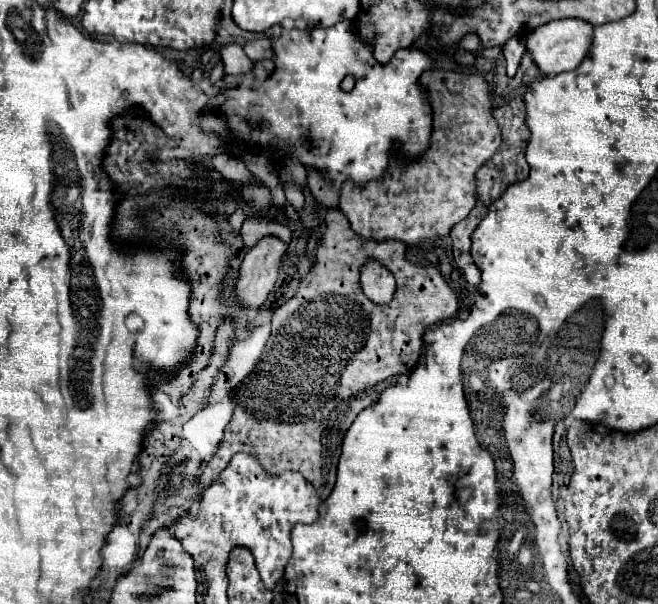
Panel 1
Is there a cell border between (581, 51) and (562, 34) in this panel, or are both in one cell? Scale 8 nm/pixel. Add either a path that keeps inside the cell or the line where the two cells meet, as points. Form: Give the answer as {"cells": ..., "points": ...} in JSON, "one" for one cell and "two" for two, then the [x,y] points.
{"cells":"one","points":[[582,42]]}

